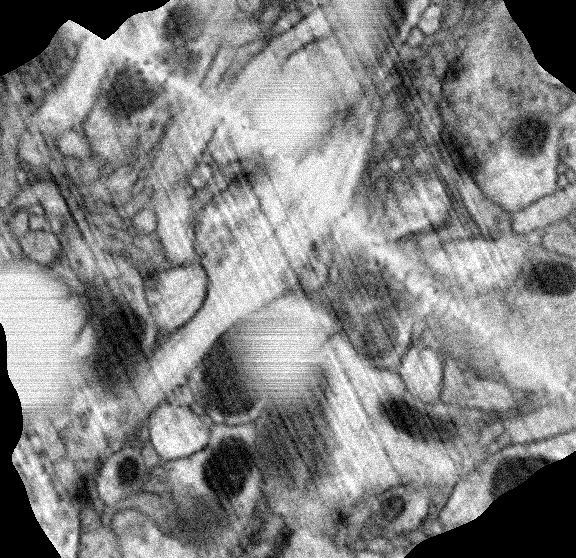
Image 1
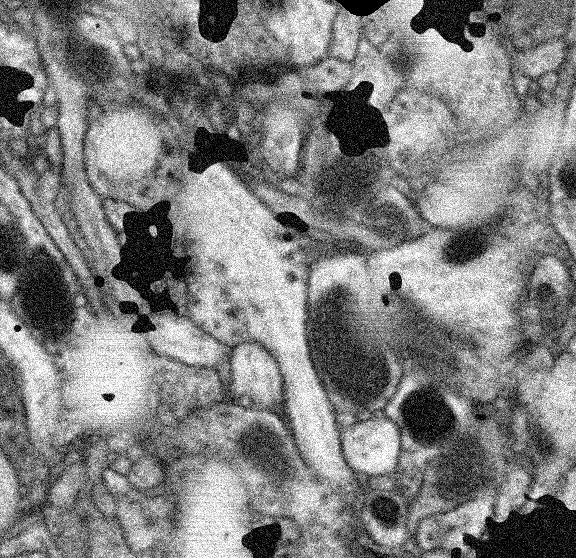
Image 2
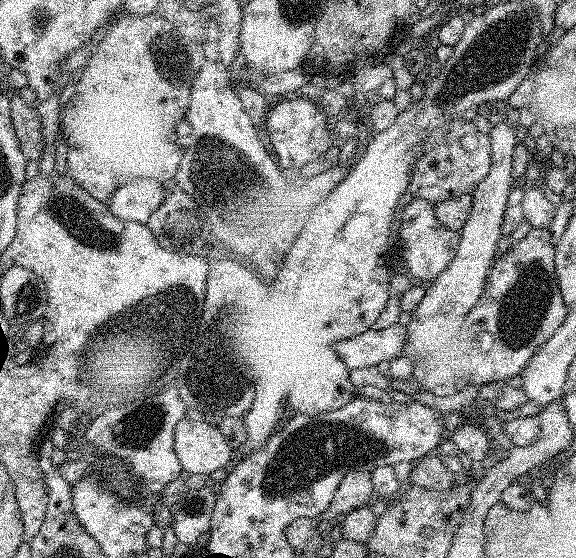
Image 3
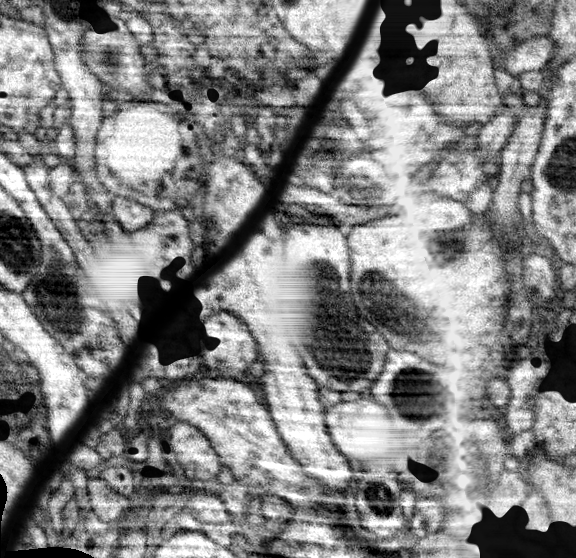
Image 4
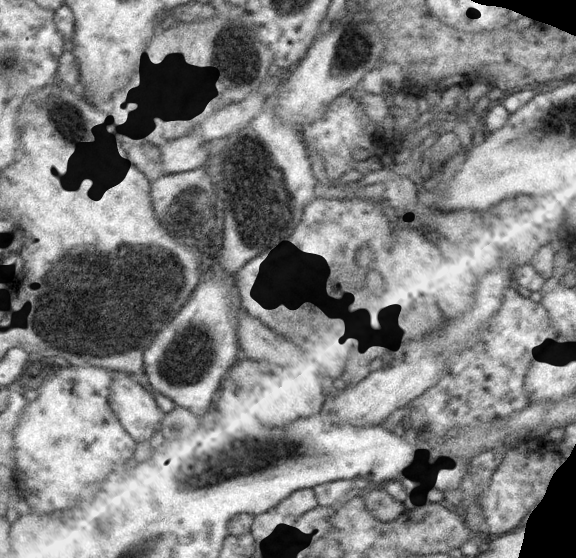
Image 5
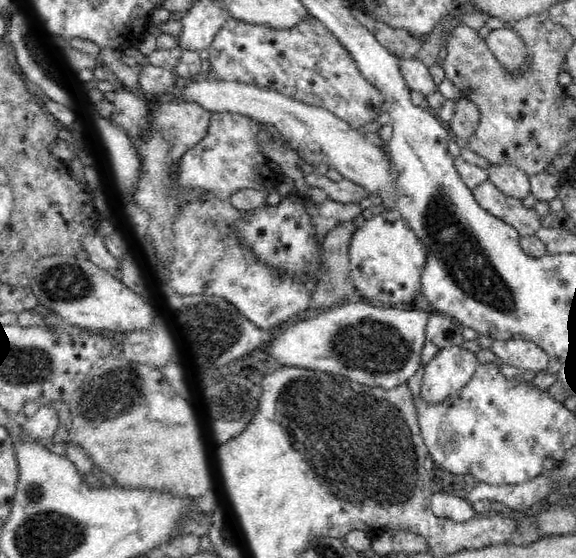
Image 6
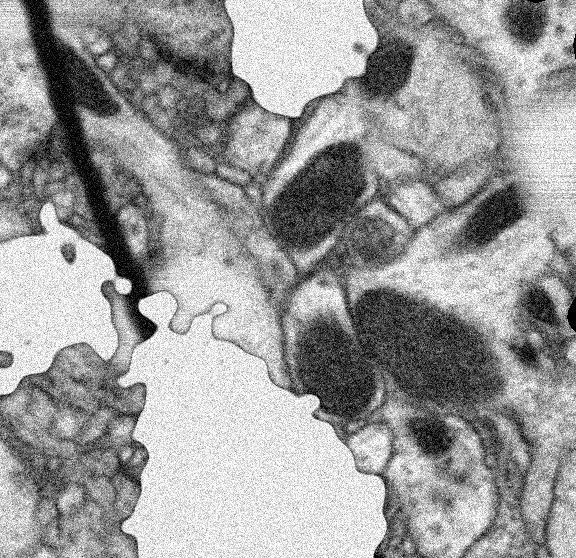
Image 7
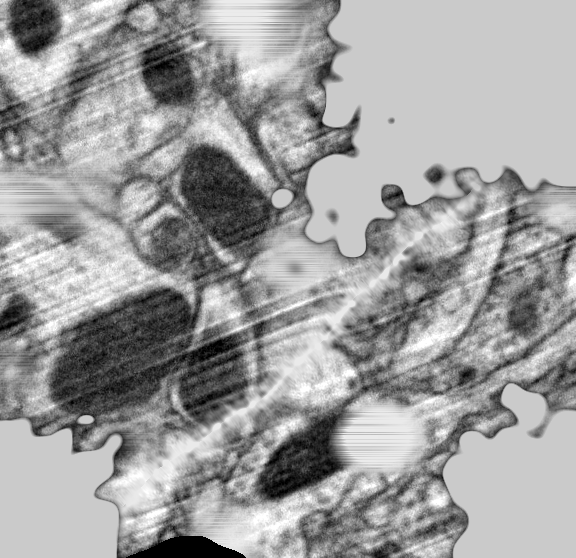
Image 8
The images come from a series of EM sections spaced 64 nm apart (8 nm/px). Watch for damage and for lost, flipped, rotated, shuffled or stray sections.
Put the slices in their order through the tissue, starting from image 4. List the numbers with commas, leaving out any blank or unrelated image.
4, 2, 1, 3, 7, 8, 6, 5

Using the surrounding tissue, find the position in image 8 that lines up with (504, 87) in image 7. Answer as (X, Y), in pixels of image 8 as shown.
(53, 92)

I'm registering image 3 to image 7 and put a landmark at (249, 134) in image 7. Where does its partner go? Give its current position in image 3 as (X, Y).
(306, 127)

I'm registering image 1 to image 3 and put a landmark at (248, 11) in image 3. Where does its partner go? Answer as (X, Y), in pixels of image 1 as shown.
(547, 186)

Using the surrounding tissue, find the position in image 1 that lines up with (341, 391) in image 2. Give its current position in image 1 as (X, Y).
(209, 376)

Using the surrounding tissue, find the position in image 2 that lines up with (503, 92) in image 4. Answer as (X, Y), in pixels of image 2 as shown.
(522, 95)

